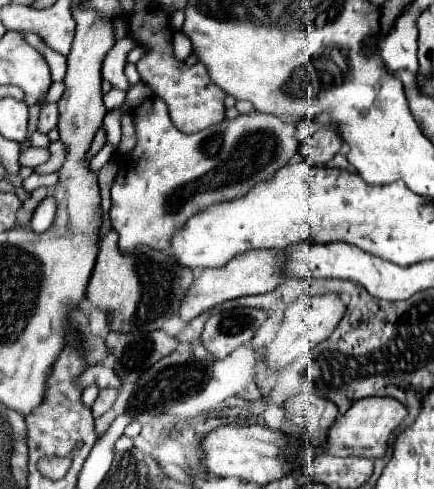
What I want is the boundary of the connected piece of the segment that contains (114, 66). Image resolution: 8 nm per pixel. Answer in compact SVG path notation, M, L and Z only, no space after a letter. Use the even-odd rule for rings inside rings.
M124 37L122 41L118 41L110 51L108 55L104 57L102 61L102 77L114 87L114 89L120 89L120 91L128 91L130 89L130 83L124 75L124 65L126 65L126 55L130 49L136 47L136 41L132 37Z

